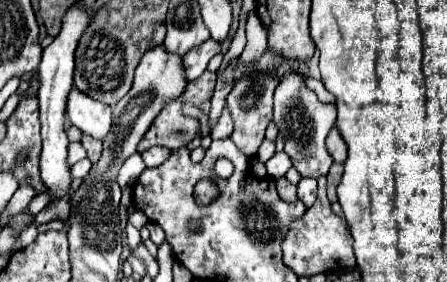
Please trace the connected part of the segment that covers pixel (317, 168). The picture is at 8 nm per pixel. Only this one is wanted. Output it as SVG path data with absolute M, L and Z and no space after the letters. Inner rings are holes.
M299 73L285 75L281 83L275 89L275 105L273 105L273 121L277 127L281 127L285 135L285 153L293 159L293 167L301 173L301 177L321 177L327 175L329 167L333 165L327 149L325 149L325 137L335 125L335 105L333 103L321 103L313 91L309 91L301 79ZM297 115L297 127L287 127L285 117Z

